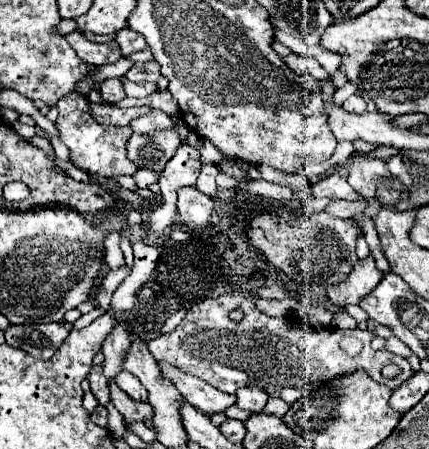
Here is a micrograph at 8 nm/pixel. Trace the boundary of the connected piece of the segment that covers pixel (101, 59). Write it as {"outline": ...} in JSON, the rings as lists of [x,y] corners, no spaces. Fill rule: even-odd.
{"outline":[[[73,31],[69,35],[65,35],[65,39],[69,41],[69,45],[75,49],[75,53],[89,63],[91,67],[99,67],[99,65],[107,65],[109,57],[111,57],[111,47],[117,47],[115,41],[111,43],[91,43],[87,41],[79,31]]]}

